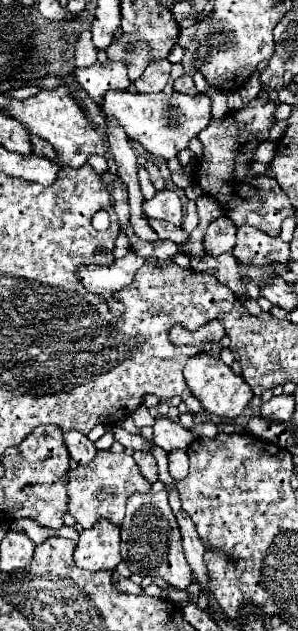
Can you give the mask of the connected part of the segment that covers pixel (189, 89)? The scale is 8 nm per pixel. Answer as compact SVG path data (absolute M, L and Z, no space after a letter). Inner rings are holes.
M181 76L179 80L175 80L173 90L175 92L185 92L185 94L197 94L197 88L195 88L191 76Z

